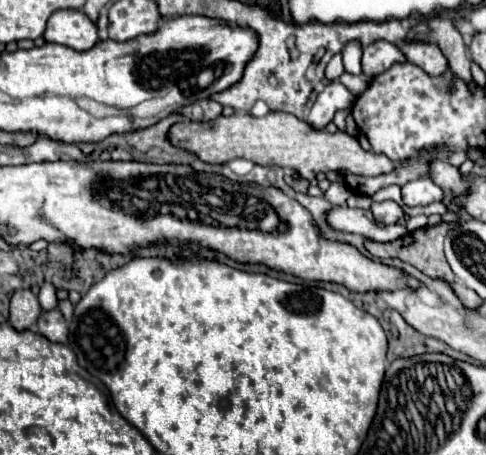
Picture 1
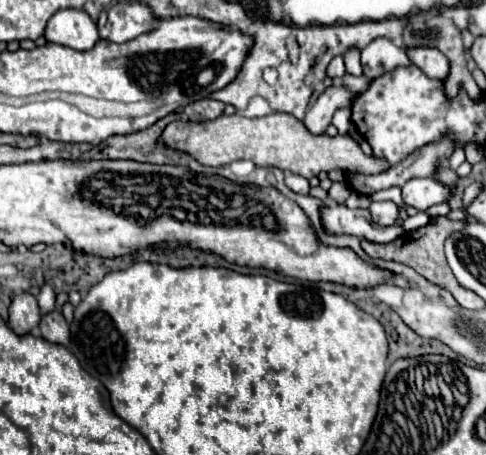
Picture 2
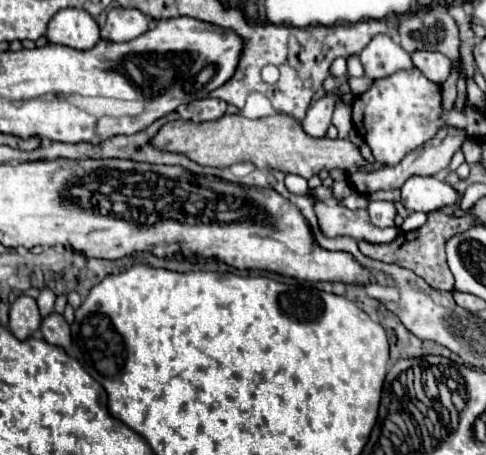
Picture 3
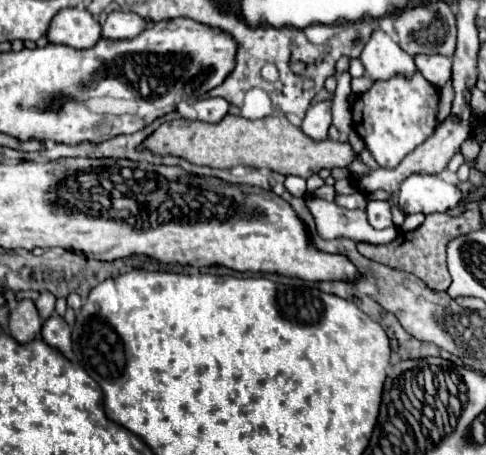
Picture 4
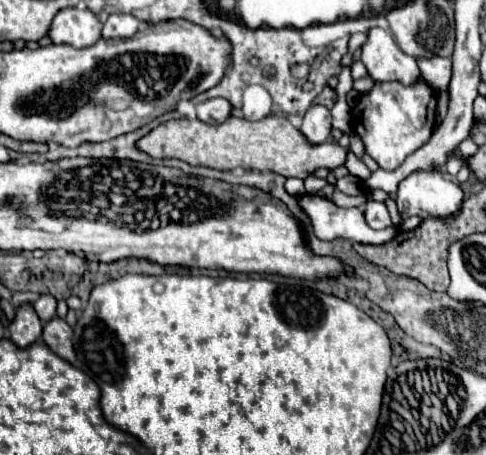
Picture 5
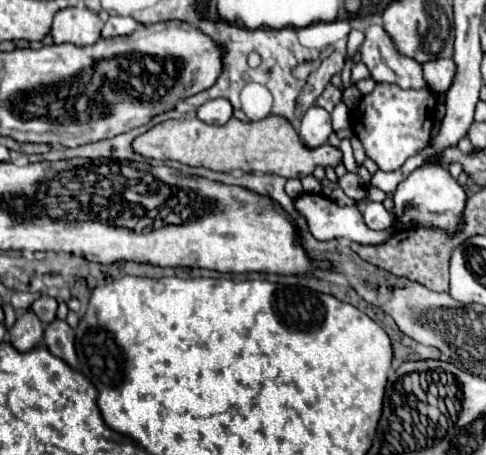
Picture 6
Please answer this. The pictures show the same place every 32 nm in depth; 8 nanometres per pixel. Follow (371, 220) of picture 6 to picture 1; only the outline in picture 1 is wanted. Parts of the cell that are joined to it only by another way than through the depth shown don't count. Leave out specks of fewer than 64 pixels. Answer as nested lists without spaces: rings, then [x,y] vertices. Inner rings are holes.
[[[392,200],[374,202],[370,210],[374,214],[374,220],[380,222],[380,224],[396,224],[404,216],[404,210],[396,202],[392,202]]]

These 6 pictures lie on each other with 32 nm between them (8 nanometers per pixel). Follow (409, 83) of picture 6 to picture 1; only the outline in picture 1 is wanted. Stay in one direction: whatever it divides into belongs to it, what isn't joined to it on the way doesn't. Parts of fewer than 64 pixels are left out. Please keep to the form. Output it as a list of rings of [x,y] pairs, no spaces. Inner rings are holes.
[[[376,40],[370,46],[366,46],[362,52],[362,68],[370,80],[380,76],[384,70],[392,68],[394,64],[404,64],[404,62],[408,62],[404,52],[396,44],[386,40]]]

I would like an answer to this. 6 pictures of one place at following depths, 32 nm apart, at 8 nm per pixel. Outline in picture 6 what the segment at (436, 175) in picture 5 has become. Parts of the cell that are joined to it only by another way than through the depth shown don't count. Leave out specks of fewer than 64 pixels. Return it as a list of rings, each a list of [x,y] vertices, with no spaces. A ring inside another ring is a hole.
[[[426,162],[420,168],[416,168],[394,192],[394,228],[404,230],[410,224],[424,226],[432,230],[442,230],[448,236],[454,236],[462,222],[464,222],[464,208],[466,208],[466,192],[458,184],[456,178],[438,162]]]

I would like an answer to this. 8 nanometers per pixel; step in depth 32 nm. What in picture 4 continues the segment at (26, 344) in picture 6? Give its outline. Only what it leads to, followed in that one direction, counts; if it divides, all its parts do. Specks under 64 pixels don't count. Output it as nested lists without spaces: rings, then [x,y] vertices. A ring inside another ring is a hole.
[[[32,300],[16,302],[16,306],[12,308],[12,314],[10,314],[10,326],[8,326],[10,336],[18,344],[26,344],[26,342],[32,342],[34,338],[38,338],[40,330],[42,330],[42,320],[38,316],[34,302]]]

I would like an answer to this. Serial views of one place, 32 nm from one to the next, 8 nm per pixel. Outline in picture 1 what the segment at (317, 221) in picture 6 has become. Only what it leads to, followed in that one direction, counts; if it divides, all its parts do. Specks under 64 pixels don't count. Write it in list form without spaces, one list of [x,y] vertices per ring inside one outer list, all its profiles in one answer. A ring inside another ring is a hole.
[[[332,206],[332,210],[326,214],[326,220],[328,226],[338,232],[360,234],[374,242],[392,242],[408,232],[402,224],[390,224],[390,226],[376,224],[370,210],[348,208],[348,206]]]

